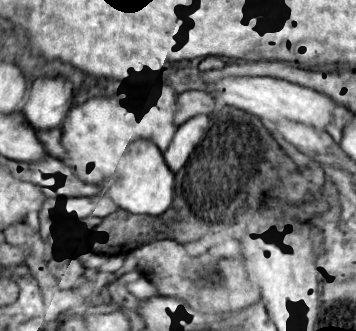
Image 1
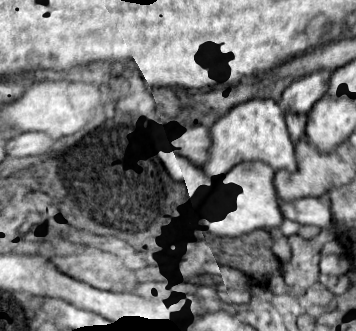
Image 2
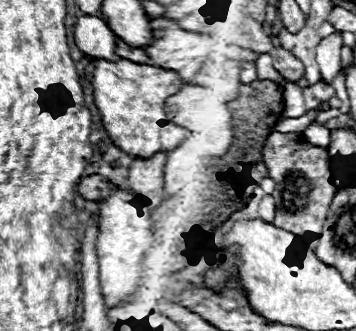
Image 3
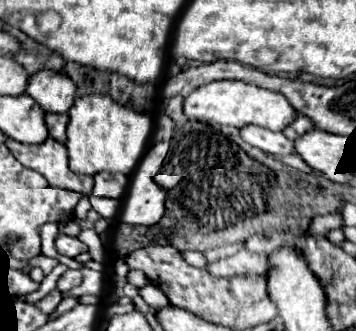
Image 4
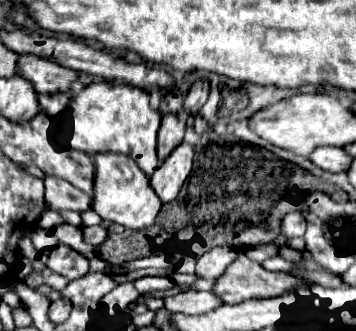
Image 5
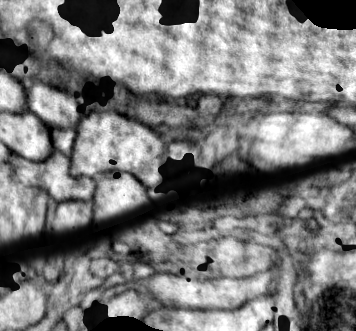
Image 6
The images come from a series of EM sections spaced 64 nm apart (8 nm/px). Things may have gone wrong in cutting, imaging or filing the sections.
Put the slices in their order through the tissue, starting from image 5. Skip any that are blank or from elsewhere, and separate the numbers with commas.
5, 2, 6, 4, 1, 3

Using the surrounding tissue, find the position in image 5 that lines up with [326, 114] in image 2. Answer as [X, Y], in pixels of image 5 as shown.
[16, 94]

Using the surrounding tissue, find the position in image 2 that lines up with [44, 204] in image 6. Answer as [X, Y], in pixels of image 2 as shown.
[333, 199]

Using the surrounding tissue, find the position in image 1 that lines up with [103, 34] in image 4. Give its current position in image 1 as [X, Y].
[95, 38]

